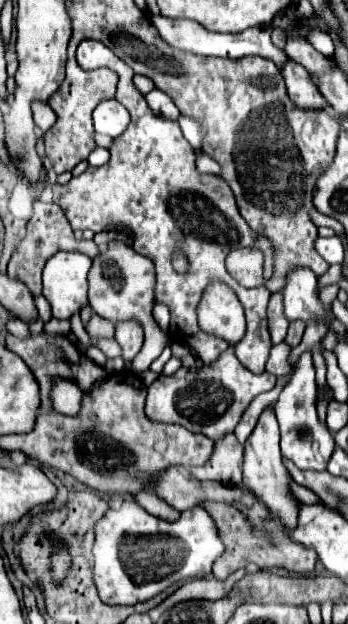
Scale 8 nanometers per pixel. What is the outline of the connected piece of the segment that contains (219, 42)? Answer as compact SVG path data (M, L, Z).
M152 16L152 24L156 26L156 30L160 32L162 40L172 44L174 48L178 50L184 50L184 52L192 52L192 54L198 54L198 56L216 56L216 58L244 58L244 56L252 56L252 54L258 54L258 56L264 56L264 58L270 58L276 62L276 66L280 68L280 72L284 70L284 64L288 62L288 56L282 48L274 46L272 40L270 40L270 28L268 26L258 26L258 28L250 28L250 30L244 30L240 34L218 34L218 32L210 32L206 30L204 26L192 22L192 20L180 20L180 18L164 18L164 16Z

